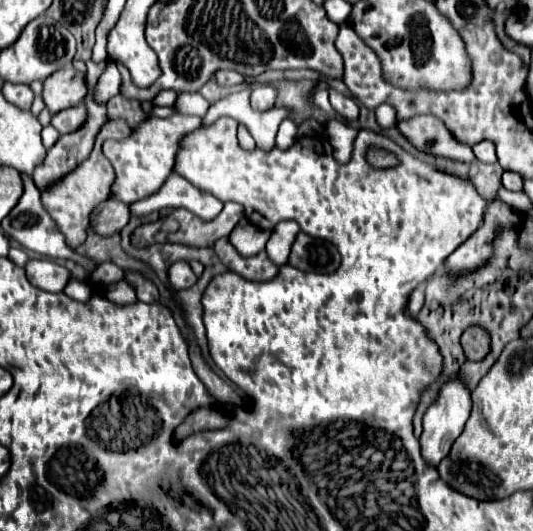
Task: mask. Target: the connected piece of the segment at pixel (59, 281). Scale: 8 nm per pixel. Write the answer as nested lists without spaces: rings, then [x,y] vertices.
[[[39,259],[29,261],[27,275],[31,285],[41,287],[43,291],[49,291],[49,293],[63,291],[71,279],[71,273],[67,267],[61,267],[53,261],[39,261]]]

